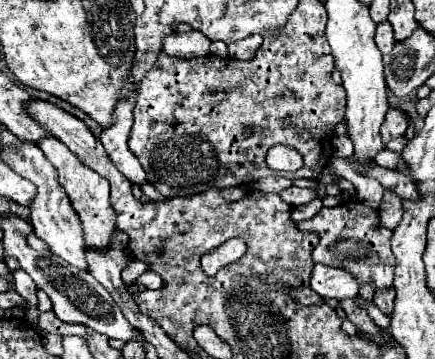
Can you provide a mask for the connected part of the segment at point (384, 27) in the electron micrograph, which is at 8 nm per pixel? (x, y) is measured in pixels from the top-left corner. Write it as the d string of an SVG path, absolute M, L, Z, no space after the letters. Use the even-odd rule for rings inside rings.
M380 23L376 27L376 45L382 53L390 53L392 47L394 47L394 35L392 35L392 27L390 23Z

